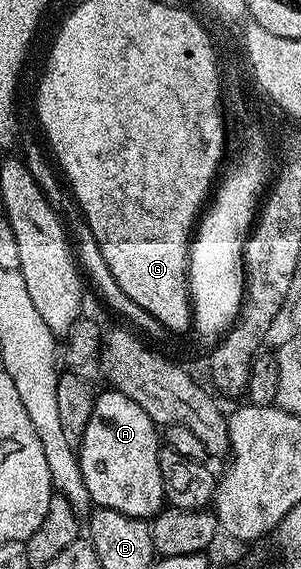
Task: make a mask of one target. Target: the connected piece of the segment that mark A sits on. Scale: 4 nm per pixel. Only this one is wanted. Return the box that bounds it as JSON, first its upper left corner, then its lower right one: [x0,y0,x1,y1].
[78,391,164,519]

